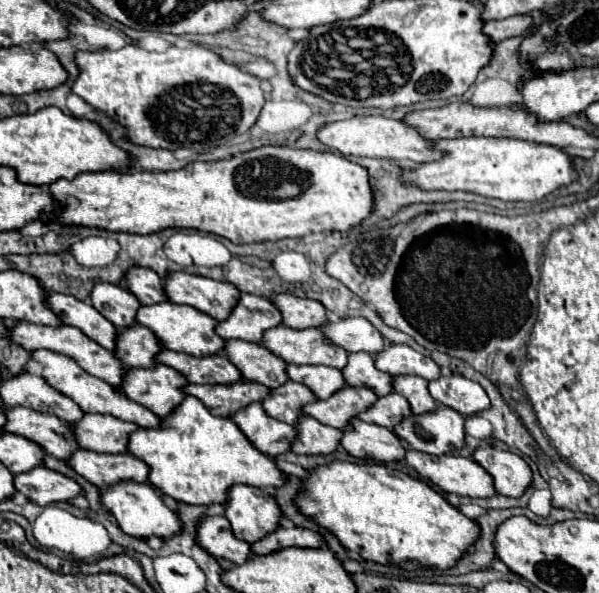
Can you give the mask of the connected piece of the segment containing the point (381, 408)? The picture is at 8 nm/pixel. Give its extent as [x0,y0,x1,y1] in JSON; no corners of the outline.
[357,391,411,429]

